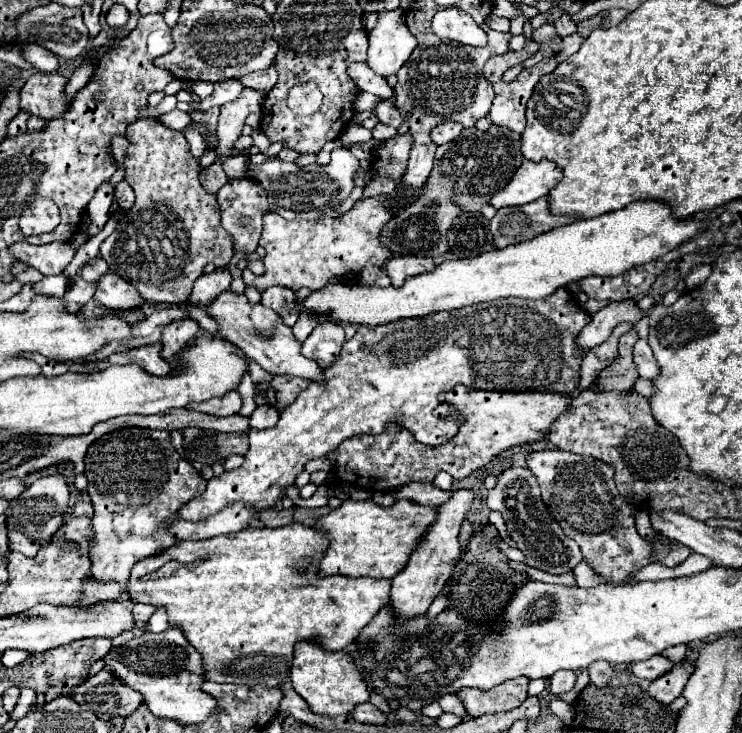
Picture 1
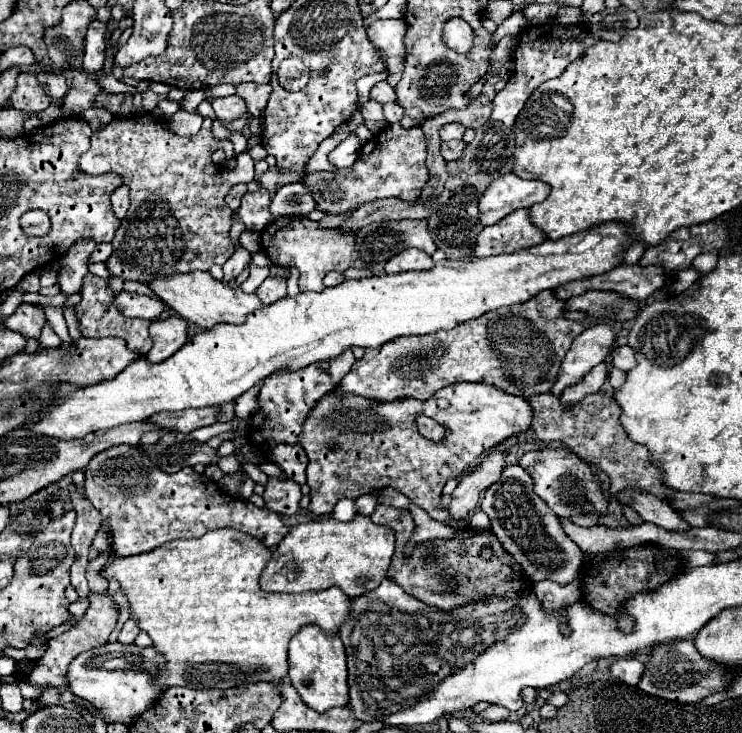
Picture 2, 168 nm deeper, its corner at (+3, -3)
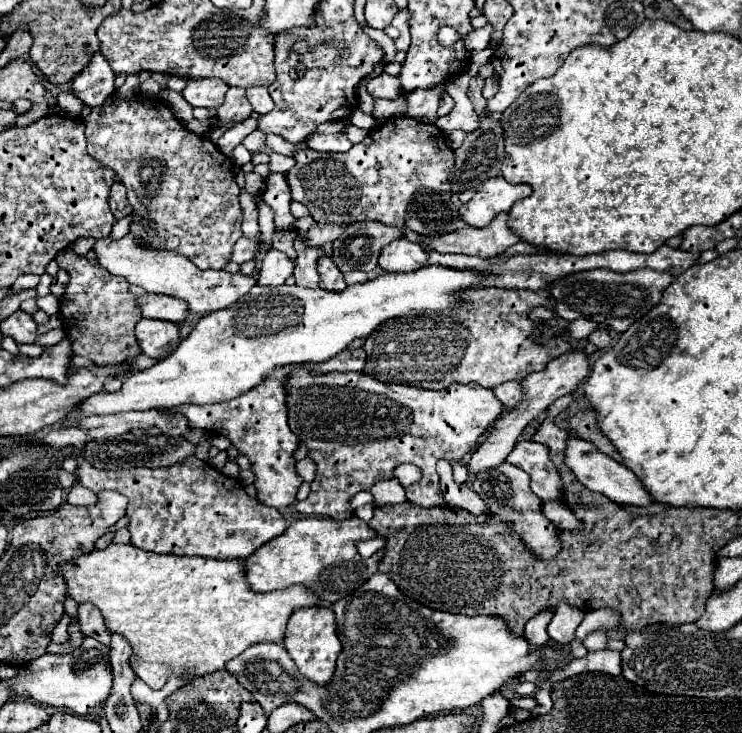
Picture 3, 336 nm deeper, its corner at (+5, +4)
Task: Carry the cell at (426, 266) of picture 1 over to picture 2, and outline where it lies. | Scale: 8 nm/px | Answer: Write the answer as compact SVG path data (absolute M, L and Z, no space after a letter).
M405 249L399 255L395 255L393 259L389 259L385 263L385 273L395 275L395 273L403 273L403 271L427 271L433 267L433 259L429 255L425 255L423 251L417 249Z

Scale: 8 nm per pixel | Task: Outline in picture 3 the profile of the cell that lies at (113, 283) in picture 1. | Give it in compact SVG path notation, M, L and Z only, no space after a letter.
M145 294L137 298L137 304L143 310L145 318L167 320L173 324L181 324L183 320L187 320L189 314L189 306L183 300L165 294Z

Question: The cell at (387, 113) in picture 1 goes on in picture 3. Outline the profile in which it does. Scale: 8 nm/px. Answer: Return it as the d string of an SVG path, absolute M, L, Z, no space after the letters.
M437 84L433 88L419 88L407 96L407 110L405 114L419 120L435 124L437 120L437 108L439 108L439 96L443 94L445 84Z

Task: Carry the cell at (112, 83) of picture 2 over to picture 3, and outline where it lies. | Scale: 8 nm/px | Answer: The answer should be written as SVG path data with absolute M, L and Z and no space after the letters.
M95 52L87 68L73 80L71 92L77 96L85 106L97 108L101 106L111 92L115 92L115 74L111 72L107 60L103 60L101 52Z

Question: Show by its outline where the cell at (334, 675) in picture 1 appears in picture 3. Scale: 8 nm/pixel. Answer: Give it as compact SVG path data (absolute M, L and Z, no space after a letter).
M329 606L299 608L291 614L285 630L285 648L295 660L299 672L317 684L331 682L335 672L335 660L341 652L341 642L335 632L335 612Z

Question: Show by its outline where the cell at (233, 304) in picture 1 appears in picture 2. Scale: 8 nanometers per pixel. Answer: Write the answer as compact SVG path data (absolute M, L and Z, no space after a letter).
M193 271L193 273L185 273L185 275L173 275L173 277L165 277L165 279L155 279L149 281L149 287L169 305L173 307L183 319L203 327L203 329L211 329L217 323L233 323L239 325L243 323L243 317L257 311L263 303L261 299L257 299L255 293L247 295L241 291L241 287L229 287L223 285L221 281L213 279L207 271Z

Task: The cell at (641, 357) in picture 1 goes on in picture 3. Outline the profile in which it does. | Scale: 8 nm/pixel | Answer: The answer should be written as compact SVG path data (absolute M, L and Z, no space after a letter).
M597 328L597 330L593 330L589 336L587 336L587 340L591 342L591 344L595 344L597 348L607 348L609 344L611 344L611 338L609 338L609 334L607 334L607 330L605 328Z

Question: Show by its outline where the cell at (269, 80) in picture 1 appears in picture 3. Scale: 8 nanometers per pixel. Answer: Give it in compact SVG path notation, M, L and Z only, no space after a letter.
M263 86L249 88L247 90L247 100L251 102L253 112L257 112L257 114L267 114L273 108L273 100L271 100L267 88L263 88Z

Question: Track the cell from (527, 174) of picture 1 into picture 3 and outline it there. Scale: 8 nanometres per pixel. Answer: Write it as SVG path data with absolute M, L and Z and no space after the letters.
M501 176L485 180L475 196L459 208L461 220L473 228L485 228L497 214L509 212L511 206L527 198L531 188L527 184L509 184Z

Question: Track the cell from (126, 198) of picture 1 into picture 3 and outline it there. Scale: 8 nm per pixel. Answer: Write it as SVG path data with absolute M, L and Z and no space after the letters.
M115 182L109 190L109 208L113 212L113 216L119 220L119 218L125 218L131 214L131 204L127 202L127 196L125 196L125 188L121 182Z

